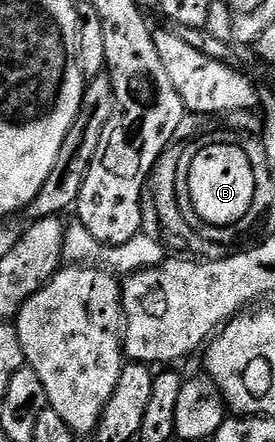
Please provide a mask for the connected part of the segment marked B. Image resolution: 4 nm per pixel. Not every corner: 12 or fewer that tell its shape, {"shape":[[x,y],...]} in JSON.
{"shape":[[237,143],[195,155],[193,212],[206,226],[236,224],[255,194]]}

